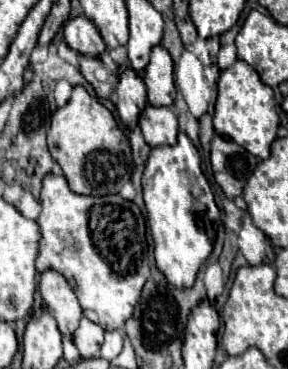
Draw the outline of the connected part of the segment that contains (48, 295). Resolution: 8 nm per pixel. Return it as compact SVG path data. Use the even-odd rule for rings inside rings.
M46 269L40 273L38 289L42 293L44 303L54 313L60 333L72 335L82 317L82 307L78 303L74 289L70 287L68 279L62 273L58 273L56 269Z

